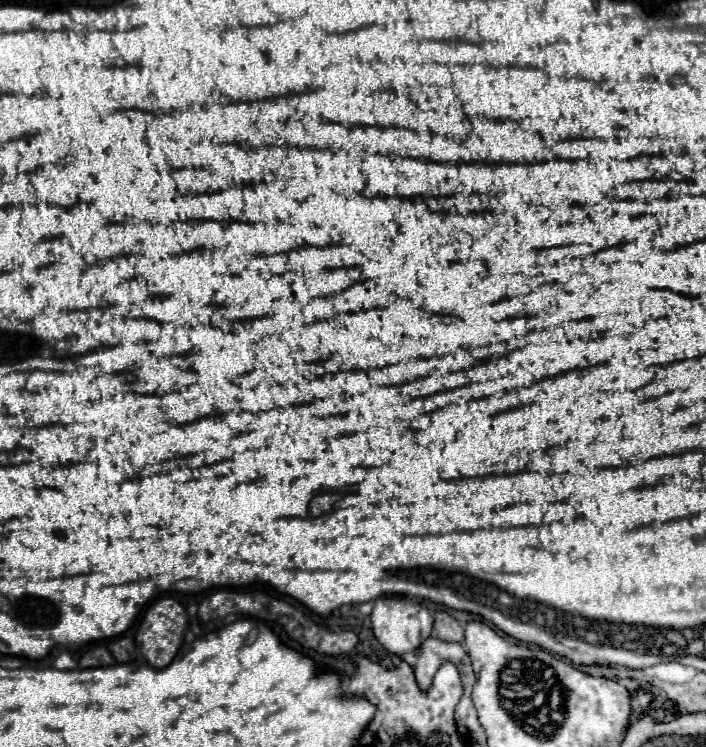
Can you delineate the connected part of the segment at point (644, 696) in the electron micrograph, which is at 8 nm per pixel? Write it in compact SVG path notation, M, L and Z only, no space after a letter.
M639 692L637 696L633 696L633 700L631 700L631 704L633 704L633 716L631 716L631 722L637 720L637 714L639 714L641 710L645 710L645 708L649 706L651 700L653 700L653 698L651 698L649 692Z

